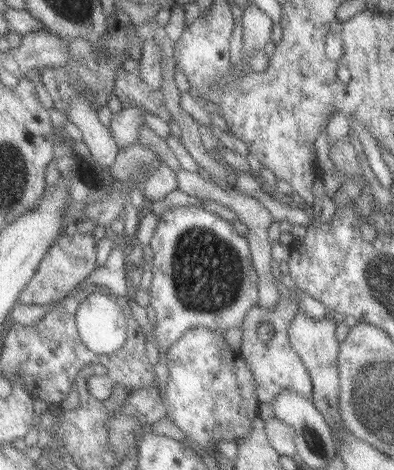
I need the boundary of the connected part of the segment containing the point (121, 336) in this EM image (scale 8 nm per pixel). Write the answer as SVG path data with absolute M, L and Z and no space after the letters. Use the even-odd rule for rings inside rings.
M89 293L75 311L77 336L92 353L113 354L125 342L126 316L111 295Z

